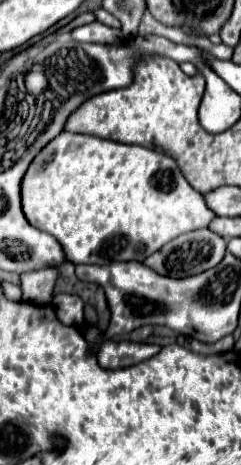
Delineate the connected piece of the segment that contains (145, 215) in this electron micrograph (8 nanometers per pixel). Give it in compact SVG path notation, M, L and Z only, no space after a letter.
M60 133L32 159L32 165L22 177L20 199L28 223L60 241L66 259L74 265L102 267L114 261L144 261L174 237L208 227L216 217L168 155L142 145L124 145L74 133Z

